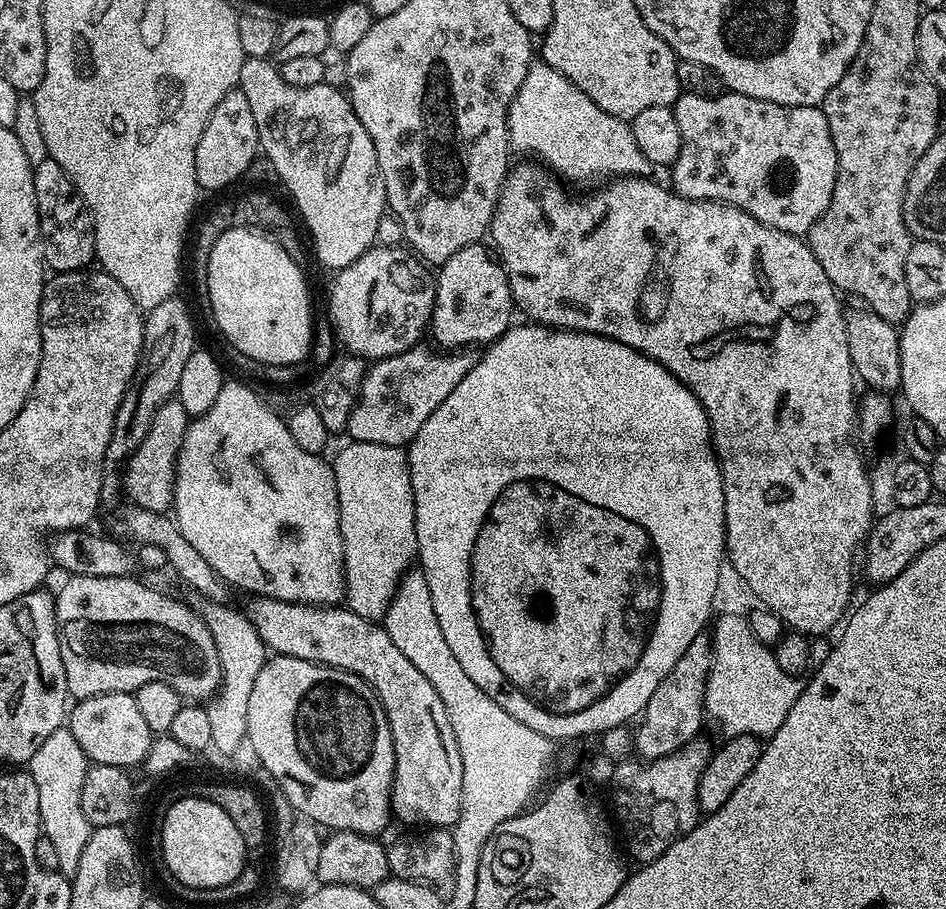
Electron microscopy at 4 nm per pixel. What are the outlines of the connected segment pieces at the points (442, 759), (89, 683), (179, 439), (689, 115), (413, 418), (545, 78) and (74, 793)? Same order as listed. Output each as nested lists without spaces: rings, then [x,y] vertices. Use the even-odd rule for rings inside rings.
[[[265,596],[249,601],[246,605],[248,618],[254,624],[254,630],[258,630],[258,638],[262,638],[262,642],[275,655],[302,658],[306,662],[325,664],[350,674],[358,674],[358,678],[365,680],[378,694],[390,722],[390,734],[394,738],[393,817],[404,824],[424,824],[429,829],[451,829],[460,816],[462,758],[458,754],[458,742],[454,738],[450,718],[446,718],[446,706],[442,706],[442,698],[438,698],[434,686],[426,682],[425,676],[410,663],[410,658],[406,658],[406,654],[402,654],[402,650],[390,642],[390,634],[386,634],[383,626],[354,614],[346,606],[295,604]]]
[[[69,575],[55,593],[56,633],[60,636],[62,666],[66,670],[68,695],[73,701],[98,694],[131,692],[146,682],[166,682],[188,702],[207,702],[220,690],[222,670],[218,662],[218,646],[210,638],[204,620],[187,603],[175,600],[156,588],[147,588],[132,576],[90,578]]]
[[[173,398],[158,406],[158,414],[154,414],[154,422],[150,422],[150,430],[146,430],[146,438],[142,438],[138,450],[134,450],[122,468],[122,490],[126,496],[128,494],[133,505],[162,513],[172,508],[172,495],[176,486],[176,455],[180,453],[189,423],[189,414],[180,400]]]
[[[729,91],[718,96],[699,96],[684,92],[677,98],[674,111],[678,118],[678,130],[682,130],[682,150],[676,161],[670,166],[670,173],[672,172],[670,187],[682,198],[716,200],[720,204],[741,208],[743,212],[750,214],[758,222],[798,237],[807,234],[814,226],[814,222],[818,222],[818,218],[824,213],[826,206],[830,206],[830,198],[834,194],[834,186],[836,185],[836,151],[834,150],[834,142],[830,138],[830,126],[824,117],[823,107],[778,106],[778,102],[762,102],[758,98],[746,98],[742,94]]]
[[[425,346],[406,348],[398,356],[373,360],[367,365],[360,397],[348,419],[347,435],[358,443],[401,447],[411,444],[422,422],[450,398],[454,386],[474,370],[478,356],[472,350],[431,352]]]
[[[543,62],[530,65],[514,102],[510,102],[508,142],[515,151],[517,148],[520,152],[529,152],[530,155],[537,156],[545,169],[551,170],[557,177],[565,176],[568,180],[604,182],[609,178],[621,176],[648,176],[650,172],[648,160],[642,154],[642,150],[638,150],[638,142],[634,142],[629,121],[620,120],[614,114],[606,114],[602,106],[598,106],[589,96],[582,94],[582,90],[578,90],[578,86],[570,82],[570,78]]]
[[[67,726],[54,730],[54,734],[50,734],[50,738],[46,738],[38,750],[34,750],[26,765],[28,775],[34,778],[34,786],[38,786],[42,834],[50,838],[54,855],[58,858],[58,869],[65,874],[75,874],[78,870],[78,858],[82,858],[82,850],[86,850],[86,842],[93,830],[86,814],[82,814],[82,782],[89,767],[87,754],[82,746],[78,746]]]

